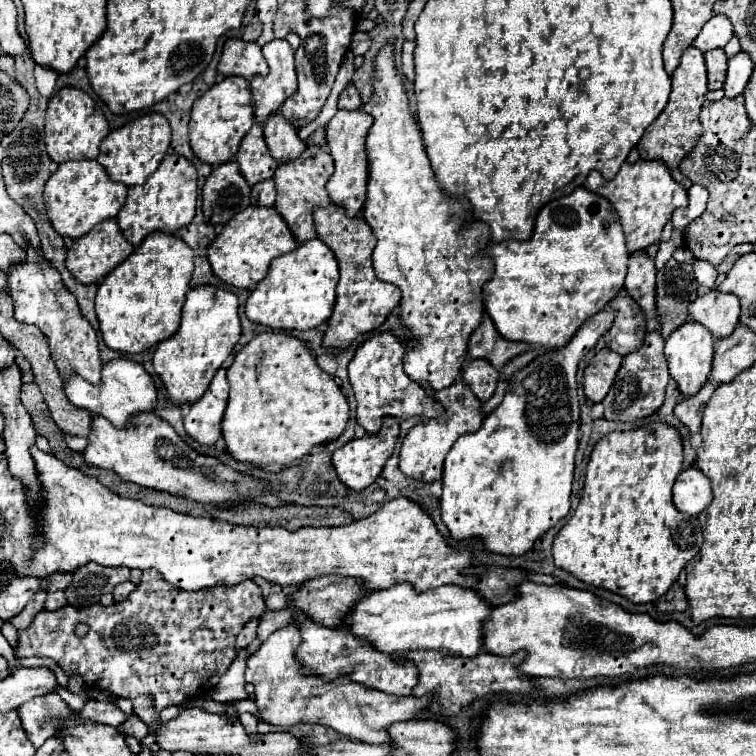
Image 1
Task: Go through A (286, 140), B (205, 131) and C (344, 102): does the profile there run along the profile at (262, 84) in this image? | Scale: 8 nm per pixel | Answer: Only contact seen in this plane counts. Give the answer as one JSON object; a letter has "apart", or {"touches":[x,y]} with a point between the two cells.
{"A":{"touches":[269,117]},"B":{"touches":[250,101]},"C":"apart"}

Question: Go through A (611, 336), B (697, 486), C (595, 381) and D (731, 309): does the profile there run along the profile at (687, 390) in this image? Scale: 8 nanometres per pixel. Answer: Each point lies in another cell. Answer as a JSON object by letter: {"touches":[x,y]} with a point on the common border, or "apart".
{"A":"apart","B":"apart","C":"apart","D":{"touches":[704,327]}}

